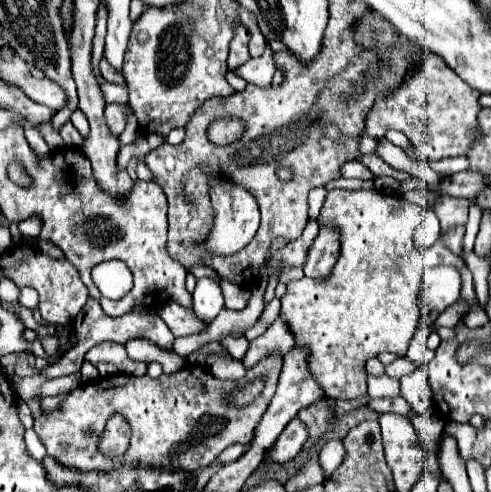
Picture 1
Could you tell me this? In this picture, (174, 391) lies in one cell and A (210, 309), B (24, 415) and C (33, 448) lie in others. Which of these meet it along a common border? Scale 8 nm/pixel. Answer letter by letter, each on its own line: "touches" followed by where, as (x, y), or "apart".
A: apart
B: touches (32, 414)
C: touches (40, 441)

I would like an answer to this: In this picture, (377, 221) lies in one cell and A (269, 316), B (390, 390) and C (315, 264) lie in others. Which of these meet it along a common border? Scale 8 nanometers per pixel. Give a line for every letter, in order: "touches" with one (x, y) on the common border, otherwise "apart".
A: touches (280, 308)
B: touches (366, 382)
C: touches (338, 255)

